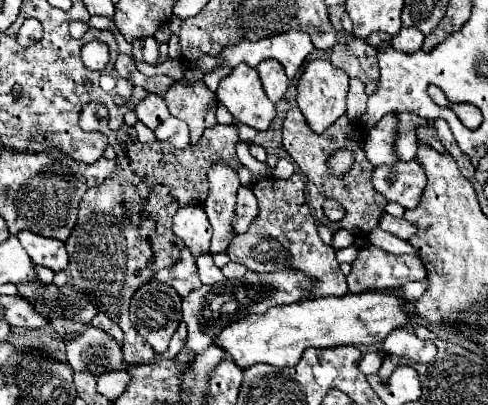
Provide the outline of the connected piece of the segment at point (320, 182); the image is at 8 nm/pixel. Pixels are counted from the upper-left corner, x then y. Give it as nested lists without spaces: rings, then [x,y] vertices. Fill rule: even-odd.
[[[298,107],[290,109],[286,119],[284,119],[284,127],[282,127],[282,143],[286,147],[286,151],[290,153],[290,157],[298,163],[298,167],[302,169],[302,173],[308,179],[308,193],[310,193],[310,207],[312,213],[316,215],[316,221],[330,227],[332,231],[336,229],[348,229],[354,237],[366,237],[370,231],[374,231],[380,223],[380,217],[384,213],[384,207],[388,205],[386,197],[380,195],[374,185],[372,185],[372,171],[374,165],[366,159],[366,129],[364,123],[360,119],[352,121],[346,115],[342,115],[336,123],[332,123],[322,135],[314,133],[302,111]],[[338,149],[348,149],[354,153],[354,165],[350,167],[350,171],[342,177],[336,177],[328,165],[330,155],[334,155]],[[326,199],[334,199],[336,203],[340,203],[344,207],[344,219],[342,221],[330,221],[324,213],[324,201]]]

